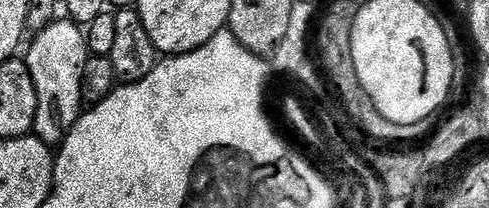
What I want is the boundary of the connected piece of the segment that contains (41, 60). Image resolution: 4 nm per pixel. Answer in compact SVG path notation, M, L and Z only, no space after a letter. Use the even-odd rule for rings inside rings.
M69 18L55 19L33 39L30 49L24 53L36 86L36 118L32 132L46 145L58 146L84 111L82 68L88 59L88 40L83 29Z

